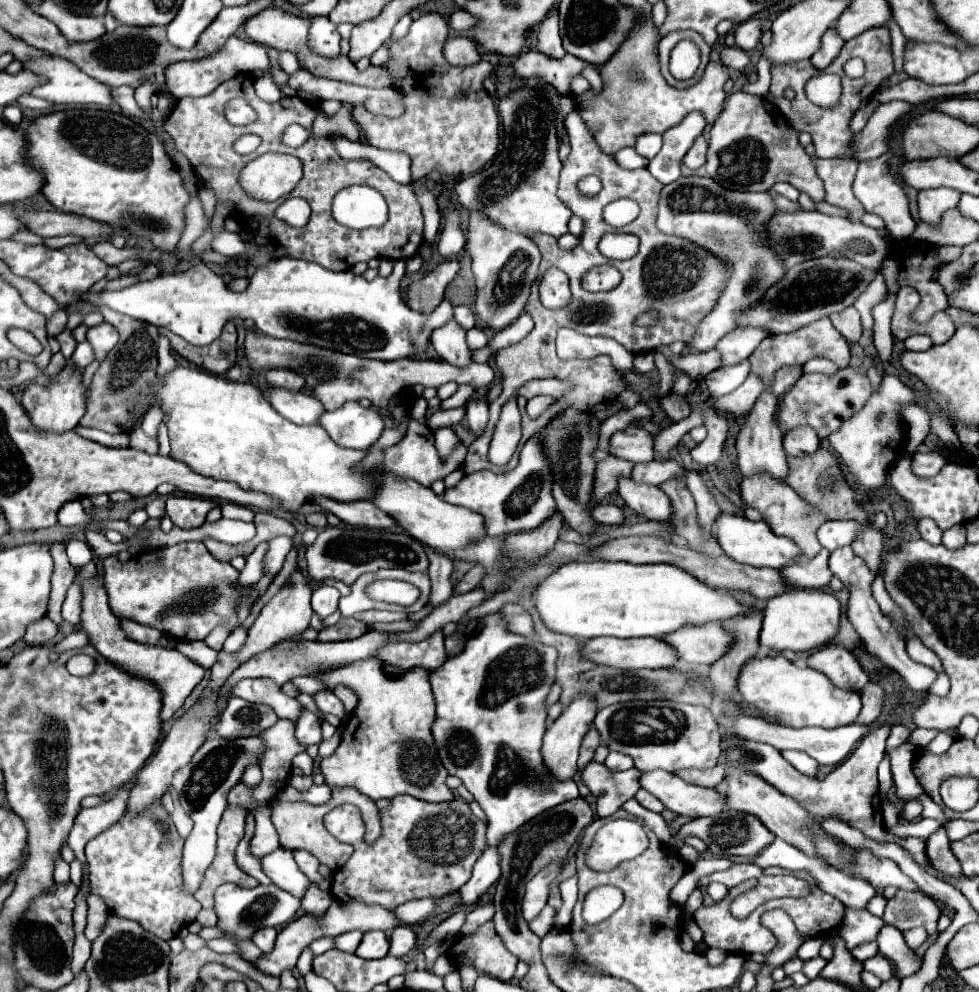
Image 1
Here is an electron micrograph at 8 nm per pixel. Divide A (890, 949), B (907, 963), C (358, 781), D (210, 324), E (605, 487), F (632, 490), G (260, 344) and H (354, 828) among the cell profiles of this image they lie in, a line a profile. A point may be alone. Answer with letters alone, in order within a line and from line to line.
A B
C
D
E
F
G
H

